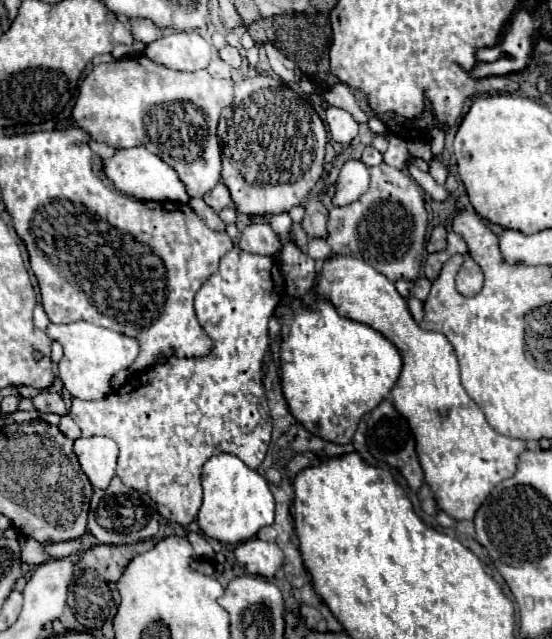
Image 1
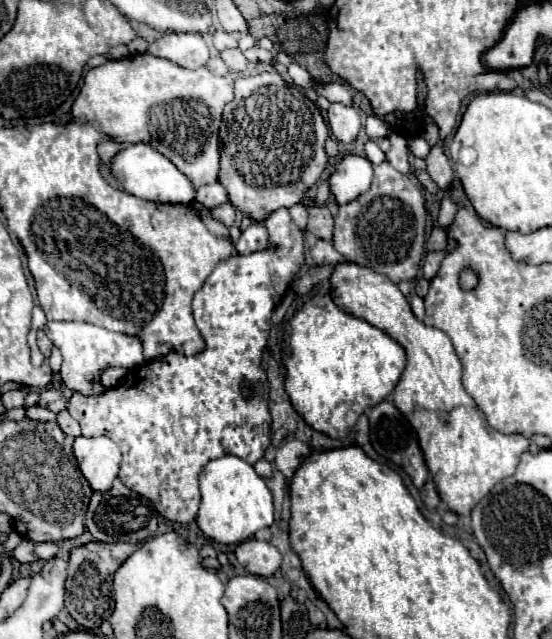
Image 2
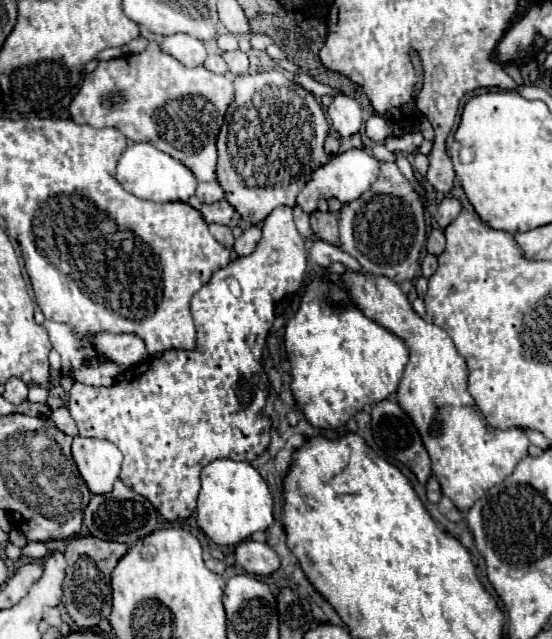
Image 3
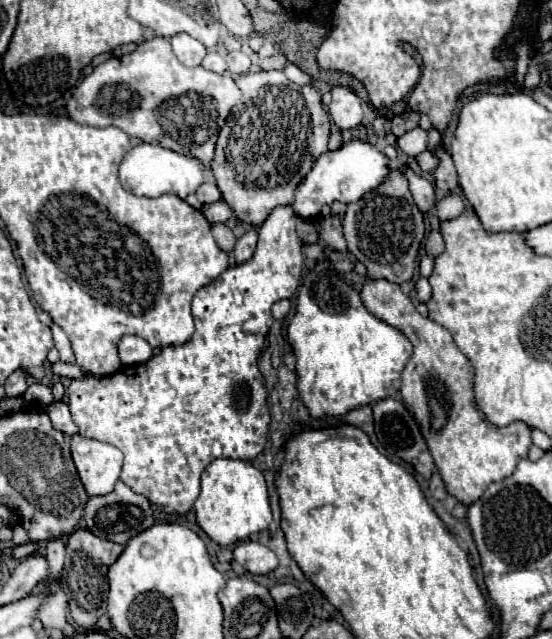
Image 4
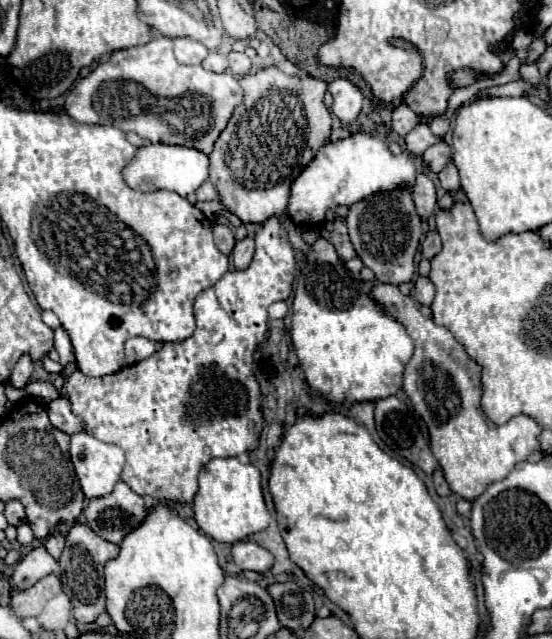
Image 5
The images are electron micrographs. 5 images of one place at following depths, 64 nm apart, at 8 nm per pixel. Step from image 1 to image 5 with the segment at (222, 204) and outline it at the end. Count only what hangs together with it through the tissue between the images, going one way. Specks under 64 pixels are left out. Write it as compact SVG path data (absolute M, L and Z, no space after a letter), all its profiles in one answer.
M206 180L198 190L196 190L196 196L198 200L216 200L218 198L218 192L214 188L214 184L210 180Z

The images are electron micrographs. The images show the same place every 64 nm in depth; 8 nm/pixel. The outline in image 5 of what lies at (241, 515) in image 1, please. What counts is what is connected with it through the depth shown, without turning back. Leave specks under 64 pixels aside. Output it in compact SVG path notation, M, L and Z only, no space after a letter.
M212 458L202 472L198 474L198 492L194 496L192 502L194 508L194 518L198 522L198 526L216 542L226 542L226 544L234 544L238 540L244 540L250 534L256 534L260 530L264 530L270 522L268 510L264 506L264 496L262 496L262 486L260 486L260 472L256 466L248 464L248 462L240 462L238 458Z

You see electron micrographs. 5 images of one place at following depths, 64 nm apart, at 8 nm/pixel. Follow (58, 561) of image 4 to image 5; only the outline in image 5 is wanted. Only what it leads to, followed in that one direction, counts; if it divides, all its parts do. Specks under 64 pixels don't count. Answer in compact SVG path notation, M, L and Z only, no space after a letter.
M52 532L50 536L48 536L48 540L44 542L44 546L48 548L48 552L58 560L60 558L60 554L62 554L62 550L64 550L64 536L60 534L60 532Z

